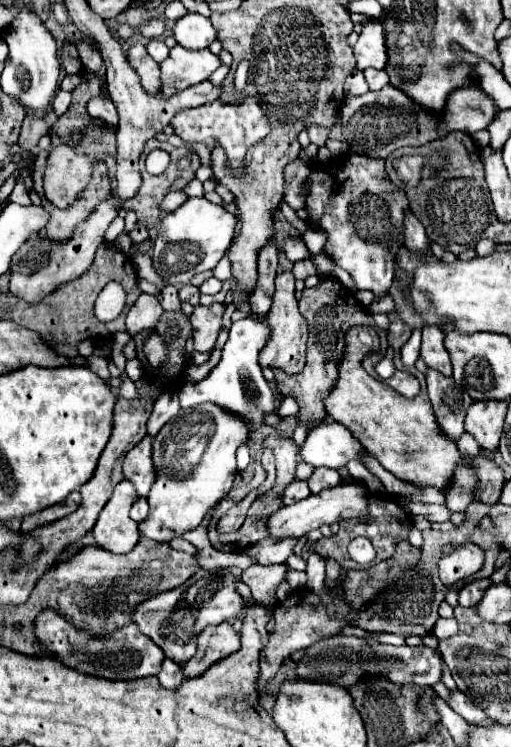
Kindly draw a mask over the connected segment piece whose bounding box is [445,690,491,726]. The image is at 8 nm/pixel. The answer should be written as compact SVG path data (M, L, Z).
M451 690L449 692L449 698L445 700L461 718L465 718L469 724L491 724L491 720L487 718L487 714L477 706L473 704L461 690Z

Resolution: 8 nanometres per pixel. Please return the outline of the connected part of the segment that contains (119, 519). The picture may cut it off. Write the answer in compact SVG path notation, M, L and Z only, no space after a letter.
M123 480L117 484L111 500L105 504L95 528L91 530L101 548L113 554L127 554L135 548L141 534L137 524L129 518L129 510L137 498L139 496L131 482Z

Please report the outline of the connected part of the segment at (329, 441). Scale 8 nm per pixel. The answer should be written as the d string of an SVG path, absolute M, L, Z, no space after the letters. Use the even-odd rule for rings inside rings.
M327 420L317 426L317 430L311 430L305 438L305 444L301 448L301 456L311 466L327 466L341 470L347 466L349 460L361 460L363 454L361 442L349 432L347 426Z

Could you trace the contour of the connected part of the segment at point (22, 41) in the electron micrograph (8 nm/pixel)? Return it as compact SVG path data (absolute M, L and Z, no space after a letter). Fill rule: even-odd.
M23 8L17 12L13 22L5 30L3 40L9 46L9 56L5 60L1 88L5 90L5 94L21 100L21 104L25 108L47 112L49 102L59 88L59 72L61 72L61 66L57 60L55 38L51 36L47 26L43 24L43 20L35 12Z

